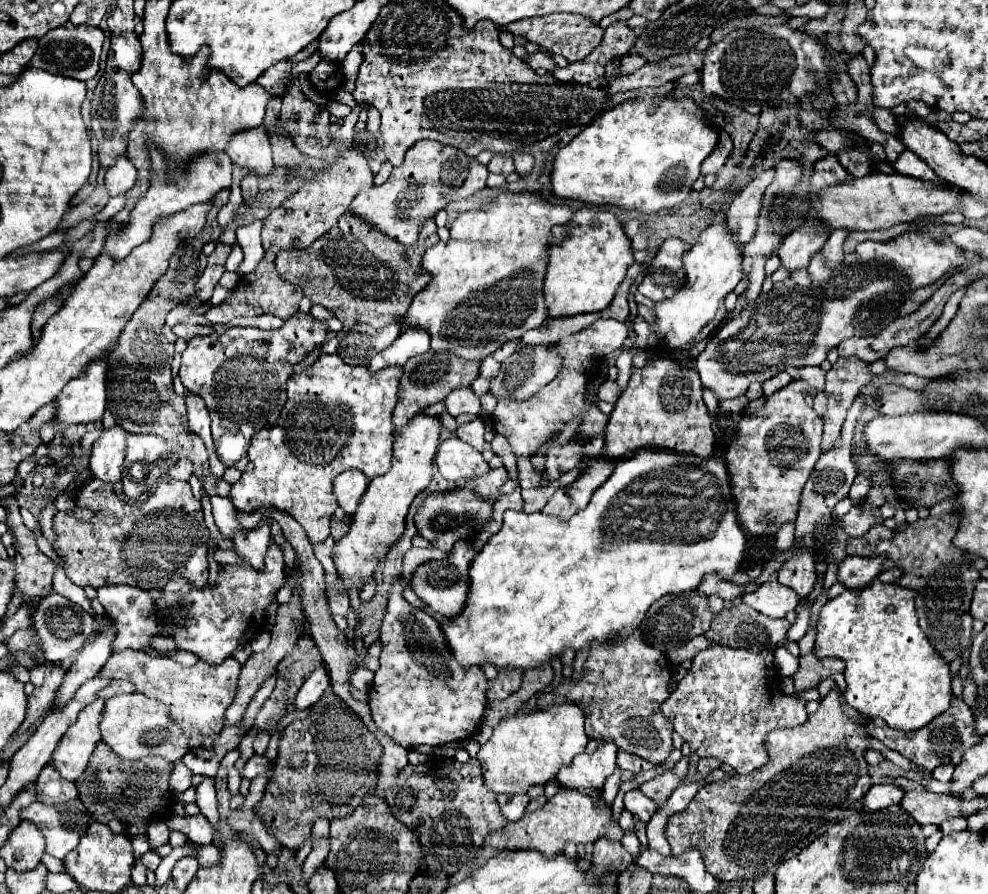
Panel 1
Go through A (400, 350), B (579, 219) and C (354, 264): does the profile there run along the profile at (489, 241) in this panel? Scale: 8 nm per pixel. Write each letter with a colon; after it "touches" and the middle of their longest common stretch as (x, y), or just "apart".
A: touches (421, 328)
B: touches (548, 262)
C: touches (427, 283)

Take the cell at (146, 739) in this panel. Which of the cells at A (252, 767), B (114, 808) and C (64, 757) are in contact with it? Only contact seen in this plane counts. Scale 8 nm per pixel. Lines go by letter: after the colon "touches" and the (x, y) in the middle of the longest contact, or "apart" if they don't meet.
A: apart
B: touches (134, 759)
C: touches (101, 720)

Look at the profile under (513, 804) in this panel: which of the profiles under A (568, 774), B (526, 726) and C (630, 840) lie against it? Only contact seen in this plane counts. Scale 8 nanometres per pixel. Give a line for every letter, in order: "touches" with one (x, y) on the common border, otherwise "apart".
A: apart
B: touches (512, 794)
C: apart

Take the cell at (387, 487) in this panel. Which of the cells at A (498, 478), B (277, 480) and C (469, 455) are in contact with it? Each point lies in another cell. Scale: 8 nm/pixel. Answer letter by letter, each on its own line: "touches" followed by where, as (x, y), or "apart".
A: apart
B: touches (391, 459)
C: touches (435, 455)

